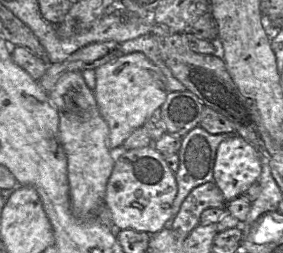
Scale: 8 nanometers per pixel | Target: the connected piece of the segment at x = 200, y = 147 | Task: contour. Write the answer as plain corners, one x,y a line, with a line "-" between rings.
199,125
182,138
178,151
179,168
175,173
177,195
173,202
171,218
165,227
171,227
182,203
195,187
214,180
214,164
218,146
234,135
236,133
213,135

